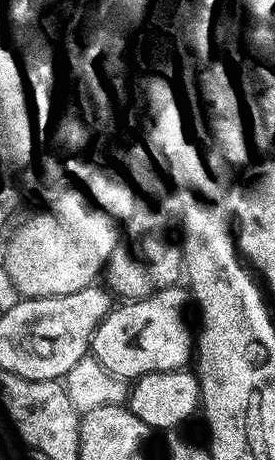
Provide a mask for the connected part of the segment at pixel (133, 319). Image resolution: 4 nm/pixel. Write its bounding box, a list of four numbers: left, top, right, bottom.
[91,285,195,381]

